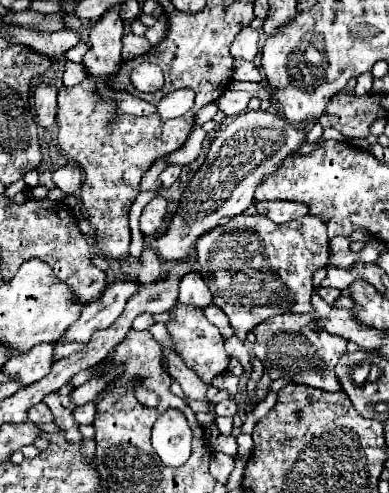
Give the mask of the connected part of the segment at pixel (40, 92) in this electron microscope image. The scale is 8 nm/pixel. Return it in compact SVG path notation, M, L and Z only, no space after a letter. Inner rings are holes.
M39 84L33 90L35 98L35 112L37 112L37 124L41 128L55 126L55 114L57 114L57 90L51 84Z

